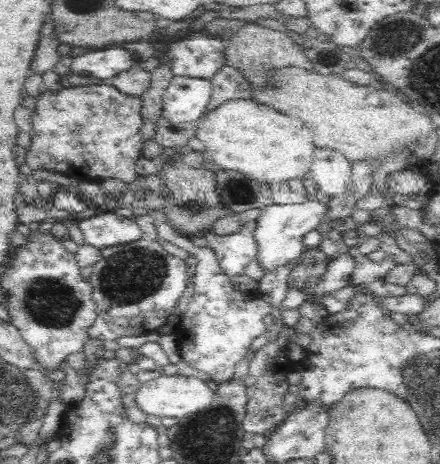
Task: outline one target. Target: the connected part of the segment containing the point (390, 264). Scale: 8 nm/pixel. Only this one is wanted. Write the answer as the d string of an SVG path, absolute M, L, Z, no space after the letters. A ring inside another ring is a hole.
M354 227L352 236L356 238L356 245L350 245L349 255L354 259L355 269L352 273L354 284L366 283L366 281L374 281L374 279L385 279L386 275L397 267L396 255L388 253L382 261L372 261L368 256L360 253L361 244L368 238L362 233L362 229Z

